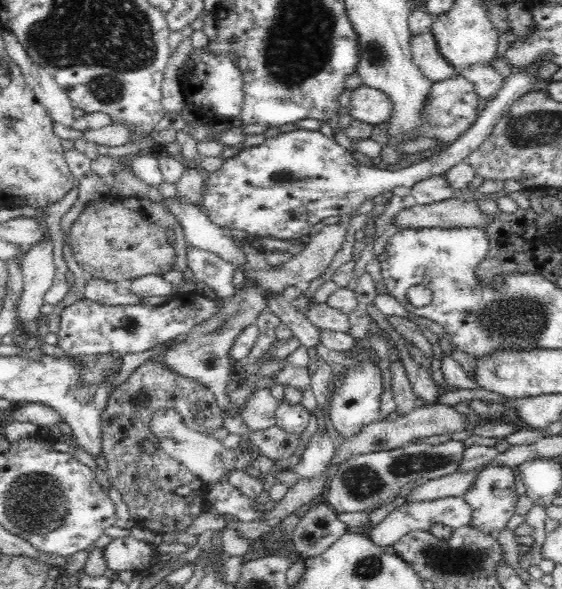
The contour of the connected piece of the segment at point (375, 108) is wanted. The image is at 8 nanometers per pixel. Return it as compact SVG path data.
M360 84L353 87L353 96L345 111L353 119L377 126L385 123L392 115L392 100L390 100L388 94Z

